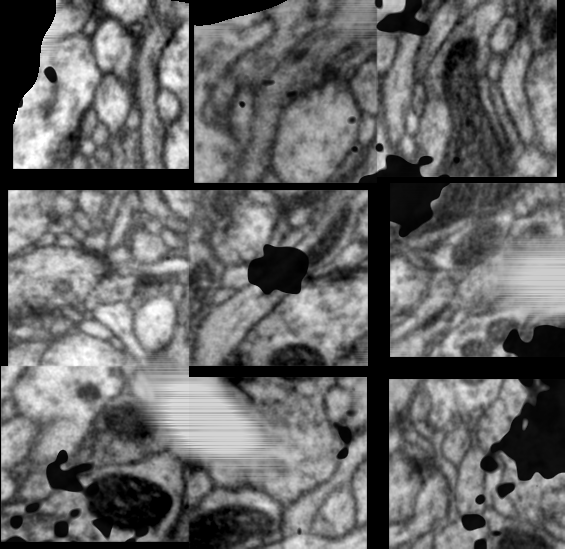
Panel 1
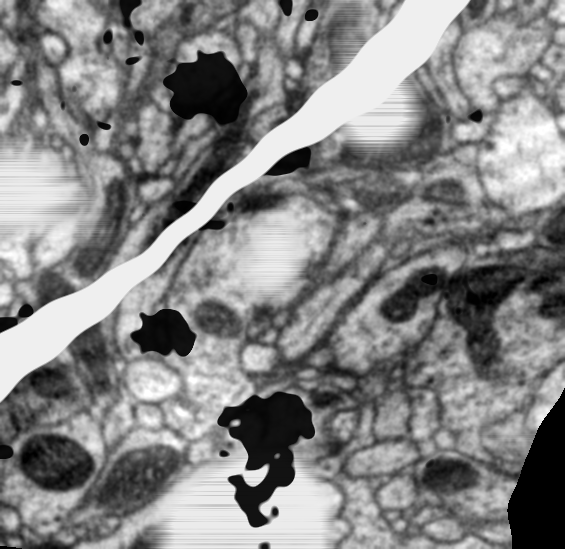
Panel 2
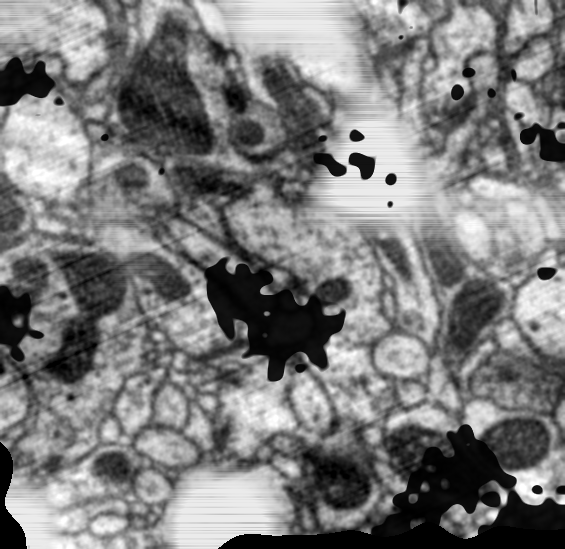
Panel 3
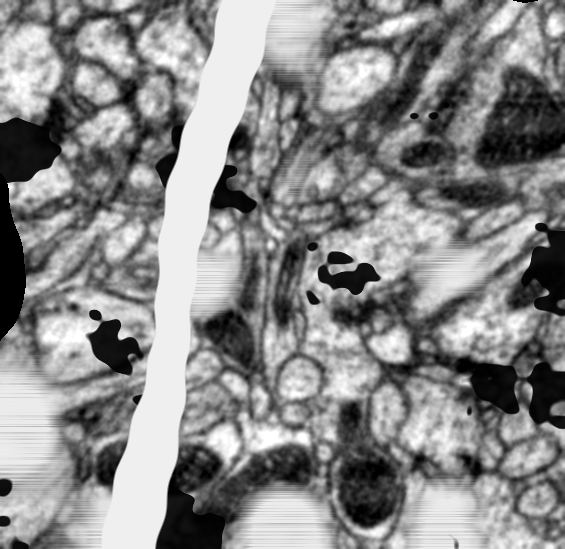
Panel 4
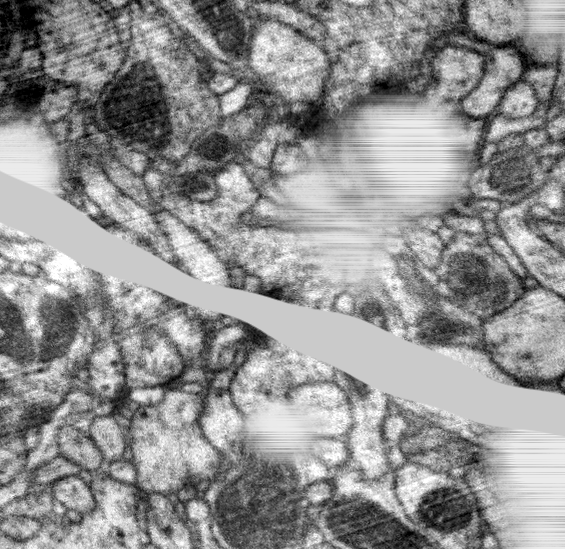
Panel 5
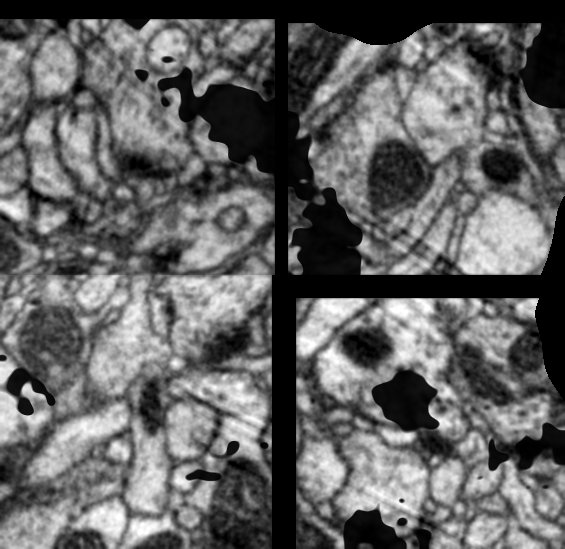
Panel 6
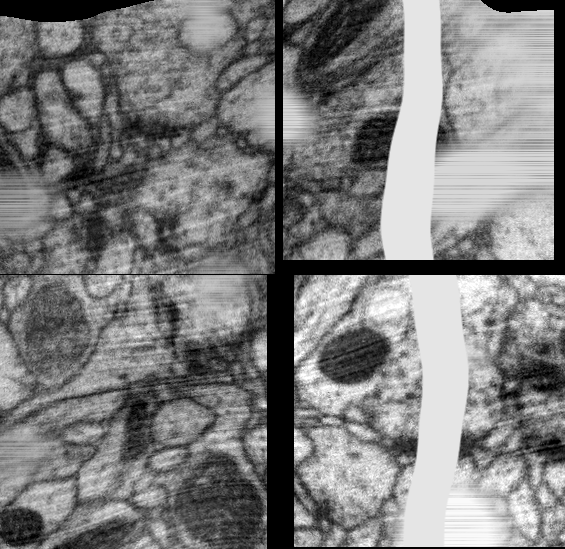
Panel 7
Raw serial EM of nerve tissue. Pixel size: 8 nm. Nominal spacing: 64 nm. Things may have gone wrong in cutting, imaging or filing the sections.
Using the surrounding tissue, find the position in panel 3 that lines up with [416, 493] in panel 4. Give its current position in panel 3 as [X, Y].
[286, 479]

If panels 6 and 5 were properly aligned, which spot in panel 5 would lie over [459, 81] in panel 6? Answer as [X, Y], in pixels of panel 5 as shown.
[67, 17]

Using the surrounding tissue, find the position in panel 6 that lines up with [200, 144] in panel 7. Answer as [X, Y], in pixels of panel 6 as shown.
[191, 178]

